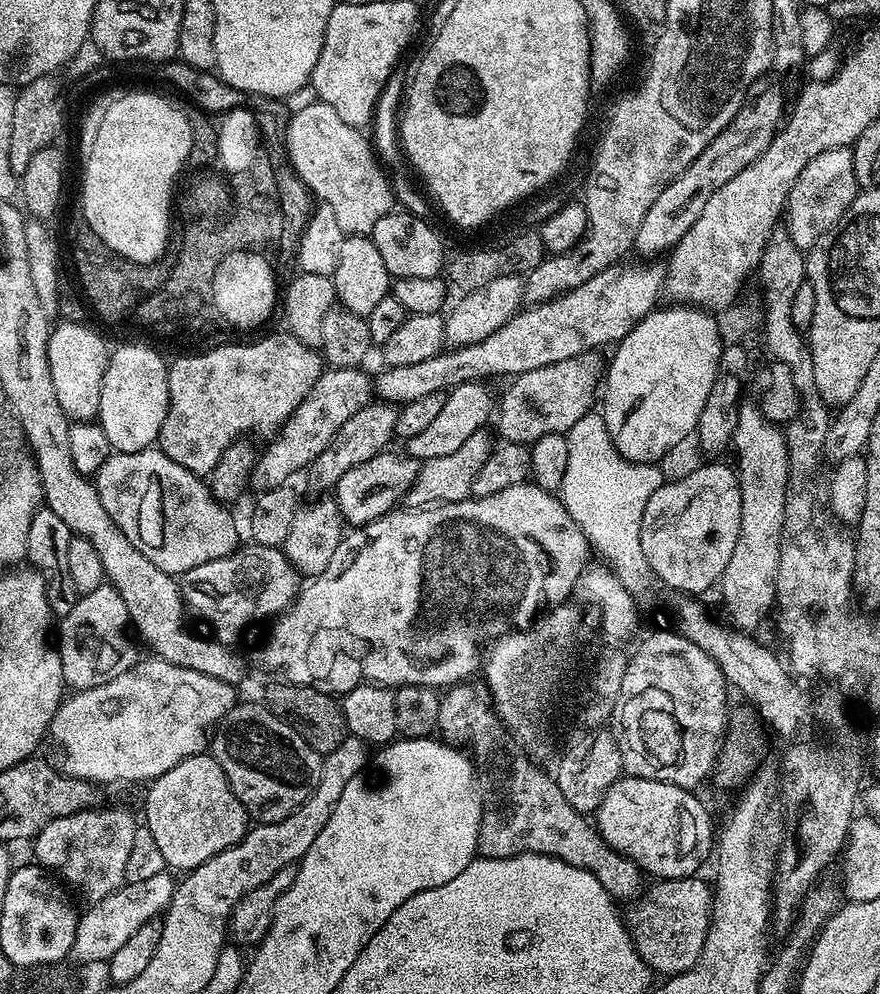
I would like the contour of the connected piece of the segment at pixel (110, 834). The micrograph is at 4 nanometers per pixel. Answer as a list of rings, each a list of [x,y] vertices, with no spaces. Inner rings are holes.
[[[104,807],[83,808],[80,812],[66,814],[66,818],[54,818],[54,822],[34,838],[35,863],[59,877],[69,889],[77,888],[88,902],[106,898],[124,887],[126,861],[138,827],[138,820],[126,809]]]

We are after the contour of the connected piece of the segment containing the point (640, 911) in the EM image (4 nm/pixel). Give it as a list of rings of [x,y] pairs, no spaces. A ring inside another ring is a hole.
[[[699,875],[678,878],[677,880],[657,879],[656,884],[647,889],[631,905],[632,908],[626,912],[626,923],[628,933],[632,935],[634,946],[638,954],[648,963],[653,973],[661,972],[661,977],[671,978],[679,976],[681,972],[688,972],[700,963],[700,955],[704,949],[704,943],[708,937],[708,925],[712,923],[712,901],[714,899],[713,889]]]

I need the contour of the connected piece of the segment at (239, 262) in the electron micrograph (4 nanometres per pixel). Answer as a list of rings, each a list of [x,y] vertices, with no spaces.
[[[254,250],[230,253],[218,266],[213,278],[213,309],[230,324],[242,330],[254,328],[262,320],[268,319],[274,304],[278,302],[278,288],[276,292],[276,280],[269,262]]]

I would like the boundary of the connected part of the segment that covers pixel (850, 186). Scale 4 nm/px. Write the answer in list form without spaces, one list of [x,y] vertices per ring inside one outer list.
[[[851,147],[822,150],[822,154],[810,158],[810,162],[806,162],[806,170],[794,178],[794,186],[790,186],[790,194],[784,204],[782,224],[788,227],[785,229],[794,246],[801,250],[813,248],[818,238],[822,238],[822,234],[829,232],[842,214],[846,214],[857,191]]]

